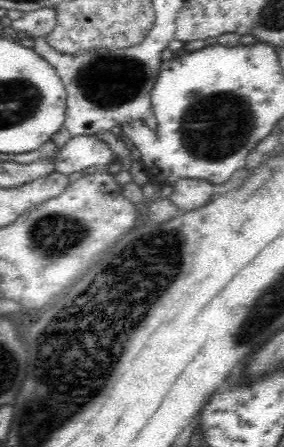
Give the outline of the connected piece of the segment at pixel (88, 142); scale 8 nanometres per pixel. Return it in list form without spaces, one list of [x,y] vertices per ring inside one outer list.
[[[76,136],[60,148],[54,168],[62,175],[82,171],[89,166],[106,168],[113,162],[113,154],[108,144],[96,136]]]

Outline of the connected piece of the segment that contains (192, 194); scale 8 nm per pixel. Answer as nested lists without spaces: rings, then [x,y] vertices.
[[[180,179],[173,185],[174,190],[168,197],[181,212],[193,211],[204,206],[212,196],[212,184],[200,179]]]

